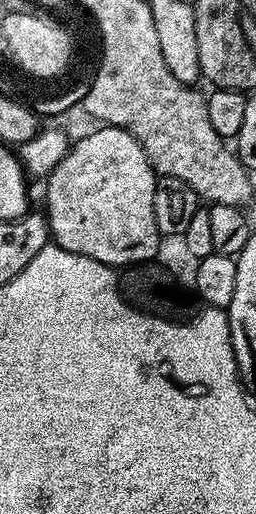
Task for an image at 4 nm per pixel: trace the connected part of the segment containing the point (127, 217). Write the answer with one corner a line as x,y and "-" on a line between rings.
106,124
105,129
98,131
95,135
90,135
86,138
72,142
70,147
60,163
48,173
45,182
45,206
43,212
49,218
49,236
52,244
58,245
63,251
71,251
75,255
87,255
87,259
95,259
99,263
110,267
128,267
138,263
149,263
154,260
153,257
157,253
157,248
163,242
163,235
157,229
155,223
155,191
157,190
158,174
153,166
149,165
147,155
143,151
140,143
123,128
118,128
116,125

